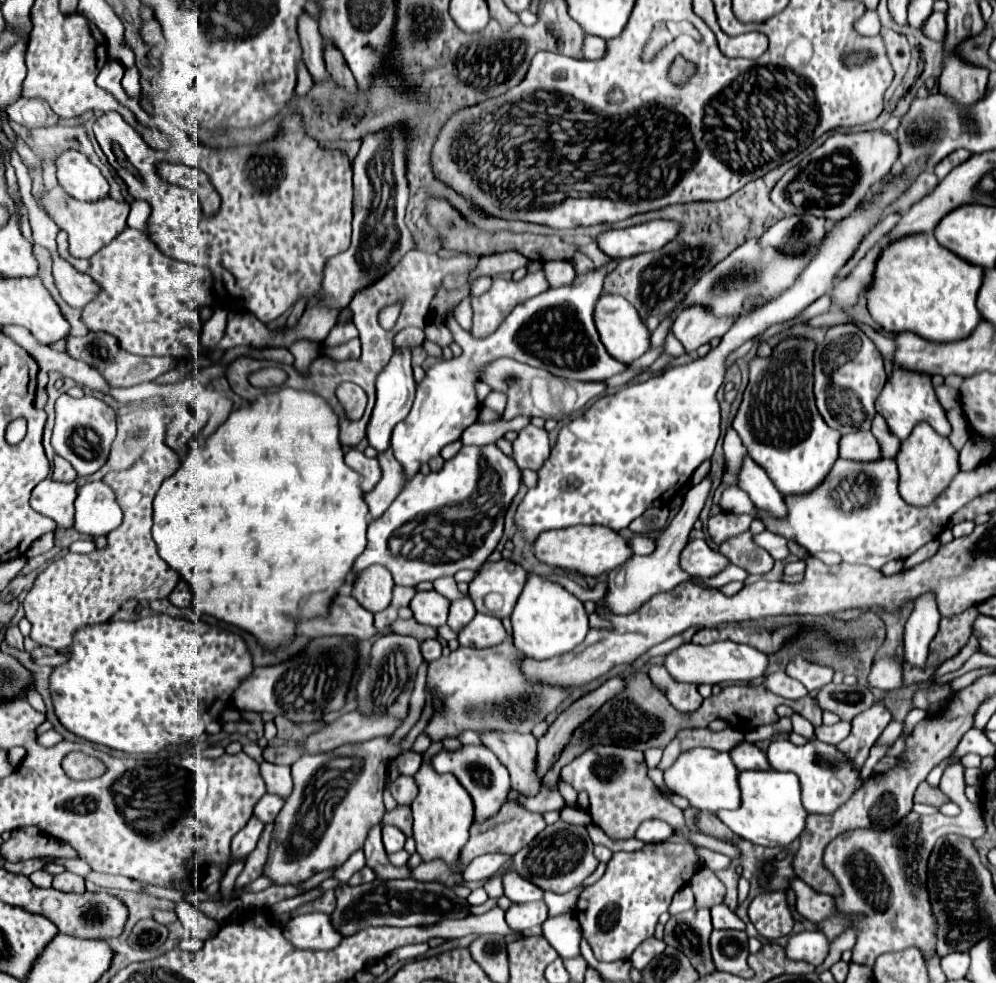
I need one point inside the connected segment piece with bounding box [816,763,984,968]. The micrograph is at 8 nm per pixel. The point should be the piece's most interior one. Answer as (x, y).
(870, 864)

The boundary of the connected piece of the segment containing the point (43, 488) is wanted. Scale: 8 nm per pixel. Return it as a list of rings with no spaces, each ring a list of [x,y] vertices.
[[[46,478],[32,490],[30,504],[36,512],[52,518],[58,530],[68,530],[74,526],[74,500],[76,482],[64,484]]]

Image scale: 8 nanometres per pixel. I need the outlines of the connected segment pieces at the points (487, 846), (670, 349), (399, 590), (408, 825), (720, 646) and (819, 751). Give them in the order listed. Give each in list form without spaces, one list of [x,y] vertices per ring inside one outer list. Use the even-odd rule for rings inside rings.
[[[504,802],[504,806],[500,808],[500,814],[492,816],[484,824],[472,824],[470,840],[466,842],[466,846],[462,848],[462,854],[460,854],[462,868],[468,866],[476,856],[482,856],[482,854],[488,854],[488,852],[500,852],[500,854],[514,856],[520,848],[530,844],[544,828],[546,828],[546,822],[544,822],[542,814],[528,812],[528,810],[520,808],[518,802]]]
[[[668,332],[666,340],[664,340],[664,352],[672,354],[672,356],[682,356],[684,350],[680,348],[680,342],[676,342],[676,338],[672,336],[672,332]]]
[[[394,586],[392,590],[392,602],[410,602],[416,590],[412,586]]]
[[[398,806],[398,808],[394,808],[392,812],[386,812],[382,824],[396,826],[396,828],[400,828],[406,836],[412,836],[412,814],[410,814],[410,808],[406,808],[406,806]]]
[[[714,642],[708,646],[696,644],[682,644],[680,648],[672,650],[664,658],[664,668],[670,672],[672,678],[678,682],[692,682],[692,684],[720,684],[720,682],[750,682],[762,676],[768,668],[768,658],[764,652],[736,642]]]
[[[772,740],[766,750],[768,762],[774,770],[794,772],[800,780],[802,788],[802,806],[810,814],[832,814],[838,806],[842,806],[856,788],[862,786],[860,774],[852,768],[852,764],[836,750],[836,746],[824,744],[820,740],[806,742],[804,746],[794,746],[788,740]]]

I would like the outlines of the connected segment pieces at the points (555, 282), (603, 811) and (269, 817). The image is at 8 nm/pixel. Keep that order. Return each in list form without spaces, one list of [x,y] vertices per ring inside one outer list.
[[[546,262],[544,264],[544,274],[546,274],[550,286],[558,288],[558,286],[570,284],[570,280],[574,276],[574,270],[572,270],[570,262]]]
[[[592,746],[580,758],[572,760],[562,768],[562,780],[574,784],[574,788],[586,790],[590,796],[590,816],[592,822],[606,830],[612,838],[632,838],[644,820],[658,818],[672,826],[674,832],[684,832],[686,822],[682,810],[664,800],[652,780],[646,776],[648,768],[644,764],[644,754],[632,748],[620,746]]]
[[[264,794],[258,800],[258,804],[254,806],[254,814],[256,814],[256,818],[260,822],[268,824],[268,822],[274,822],[276,820],[276,816],[278,816],[278,812],[280,812],[282,806],[284,806],[284,800],[282,798],[276,798],[272,794]]]

